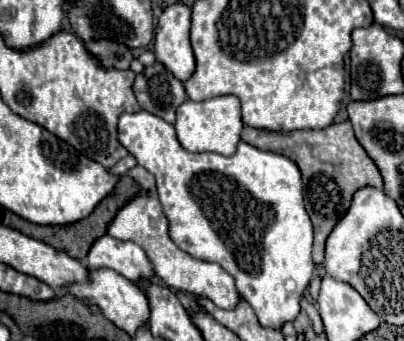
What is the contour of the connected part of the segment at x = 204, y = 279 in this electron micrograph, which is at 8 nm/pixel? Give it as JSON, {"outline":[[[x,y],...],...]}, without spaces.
{"outline":[[[139,195],[133,201],[129,201],[113,219],[109,231],[109,235],[113,235],[115,239],[121,241],[133,241],[139,247],[143,247],[143,251],[147,253],[147,257],[151,259],[151,263],[155,265],[157,275],[171,287],[177,291],[185,291],[191,295],[199,295],[205,297],[209,301],[213,301],[217,307],[221,309],[233,309],[237,307],[237,303],[241,301],[241,295],[235,287],[235,279],[223,271],[217,263],[207,263],[207,261],[199,261],[193,259],[191,255],[187,255],[185,251],[181,251],[169,237],[169,223],[165,219],[163,207],[159,203],[157,197],[151,195]]]}

